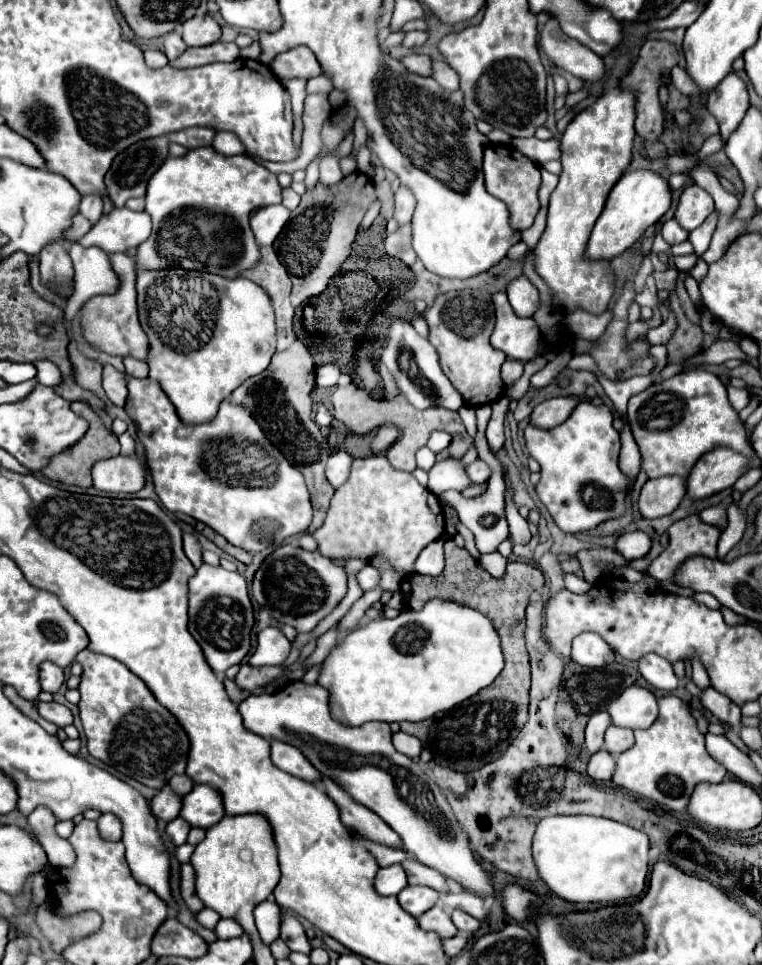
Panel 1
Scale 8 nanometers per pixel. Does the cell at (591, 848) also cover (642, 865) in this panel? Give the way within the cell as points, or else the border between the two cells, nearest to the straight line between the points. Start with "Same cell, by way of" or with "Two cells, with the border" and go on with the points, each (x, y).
Same cell, by way of (617, 850)

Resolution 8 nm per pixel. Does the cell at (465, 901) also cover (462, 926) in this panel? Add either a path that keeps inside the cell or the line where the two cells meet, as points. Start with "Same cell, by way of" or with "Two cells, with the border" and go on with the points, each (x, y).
Two cells, with the border (450, 912), (459, 909), (463, 912), (466, 912), (467, 914), (470, 914), (471, 916), (473, 916), (473, 918), (479, 920), (479, 922), (482, 922)

